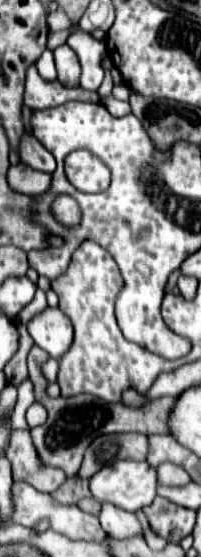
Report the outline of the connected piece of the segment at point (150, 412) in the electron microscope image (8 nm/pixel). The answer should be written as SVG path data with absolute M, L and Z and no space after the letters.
M36 344L28 352L28 374L34 382L34 392L36 400L44 404L48 410L48 420L44 426L38 426L32 430L32 442L38 452L38 458L46 462L52 468L64 470L66 476L76 474L80 468L80 462L84 458L84 450L92 444L94 438L102 434L112 434L112 432L140 432L140 434L166 434L166 420L168 412L174 406L174 396L162 396L158 400L148 402L146 406L140 408L128 408L124 404L108 404L100 398L94 398L90 394L80 394L74 398L48 398L46 396L46 380L40 372L40 364L48 360L50 356L44 354Z

